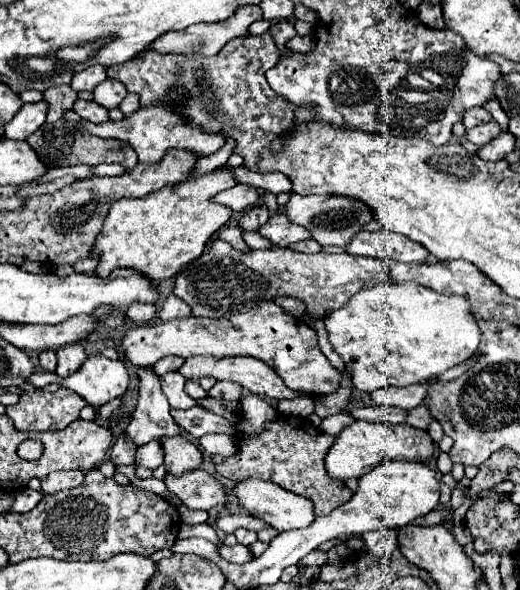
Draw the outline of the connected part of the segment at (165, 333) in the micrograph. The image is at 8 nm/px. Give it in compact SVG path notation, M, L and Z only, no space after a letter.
M273 301L257 303L247 313L203 319L187 317L167 323L143 325L129 329L123 339L123 349L127 359L139 367L151 367L165 355L177 355L183 359L203 355L203 357L255 357L273 367L287 387L311 395L327 395L339 389L343 375L327 361L327 357L317 349L315 331L301 319L289 315Z

